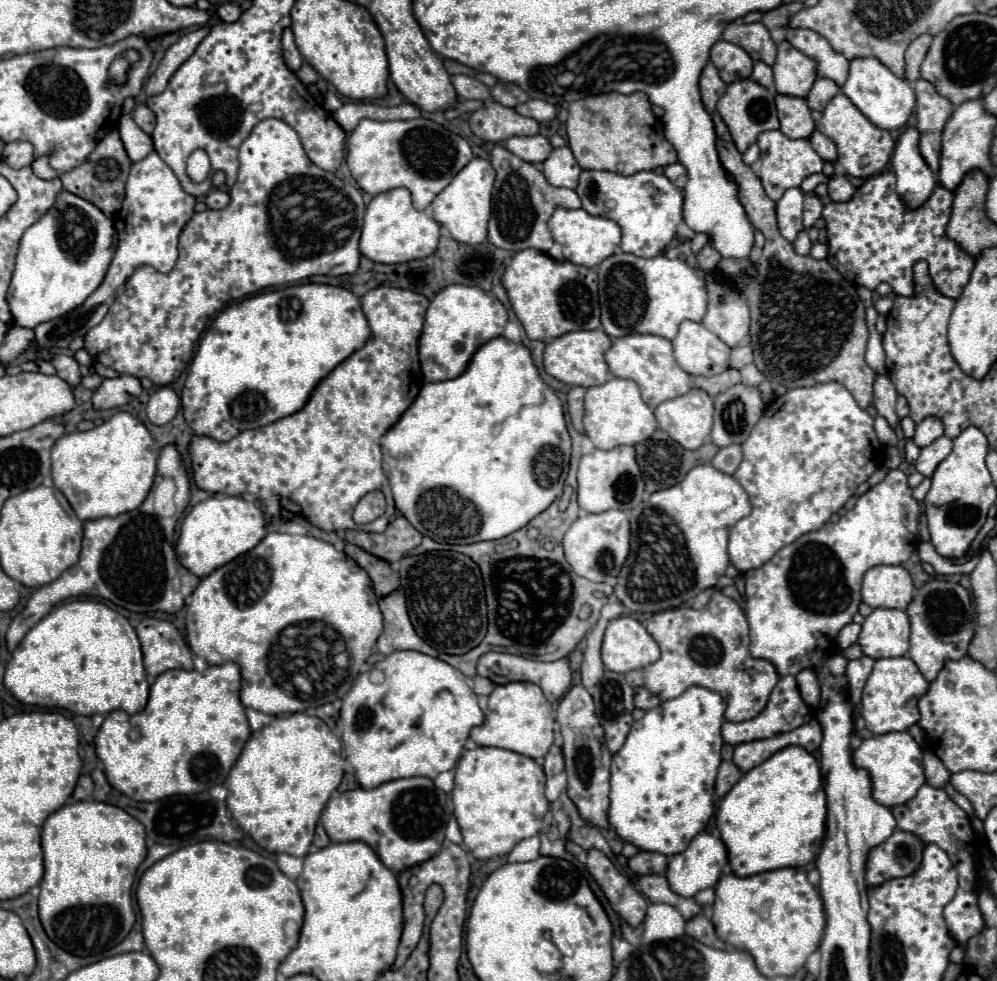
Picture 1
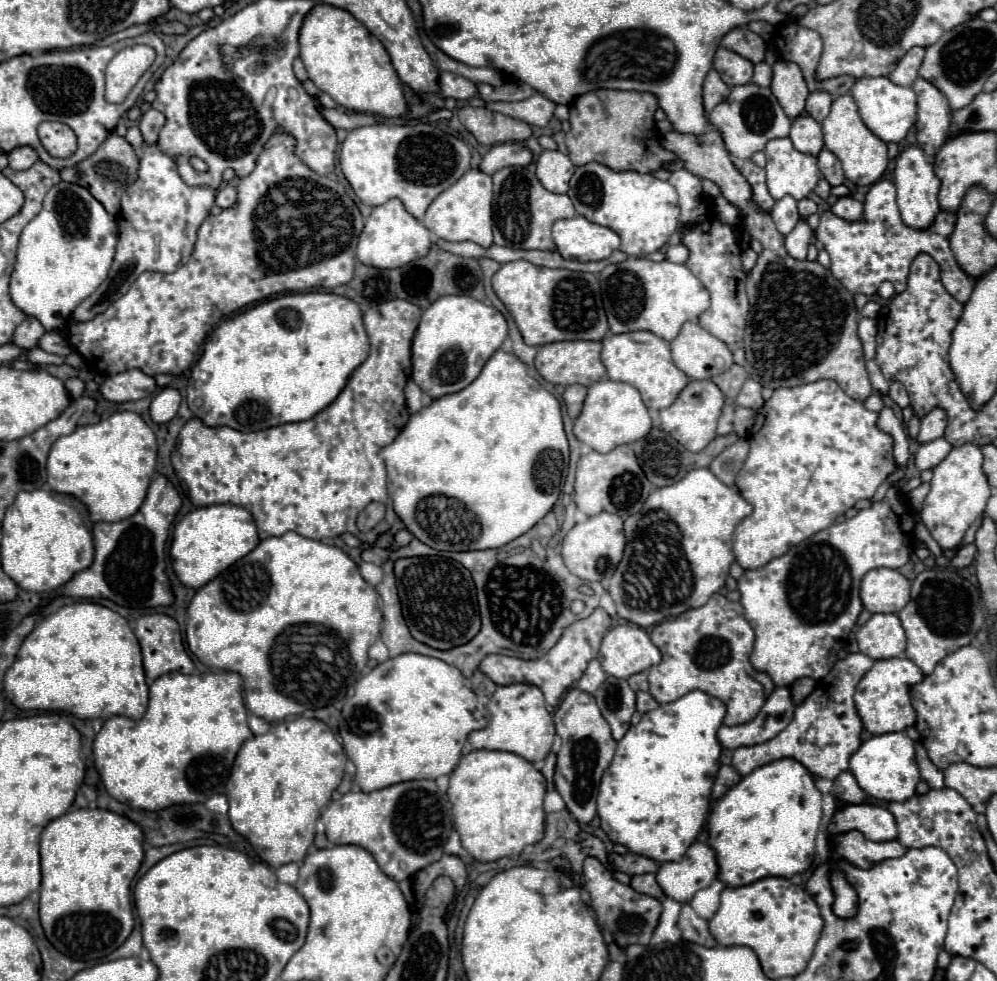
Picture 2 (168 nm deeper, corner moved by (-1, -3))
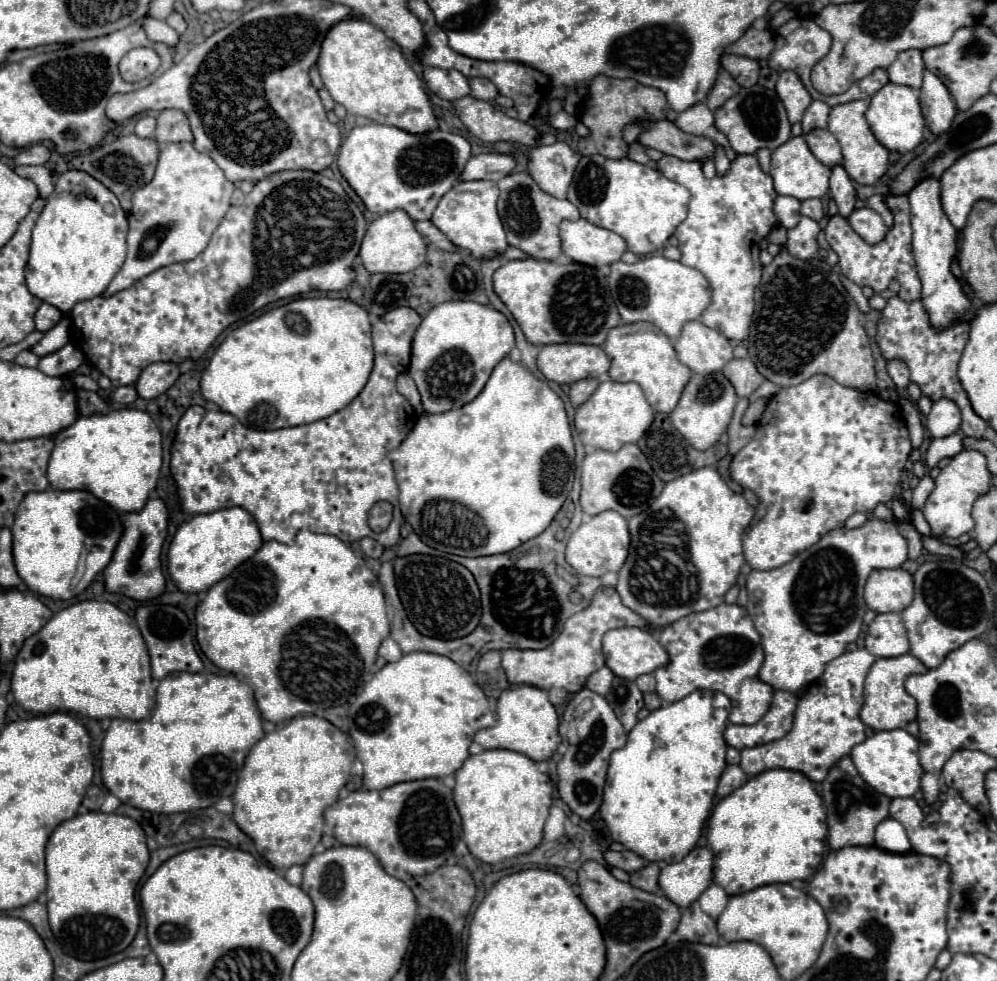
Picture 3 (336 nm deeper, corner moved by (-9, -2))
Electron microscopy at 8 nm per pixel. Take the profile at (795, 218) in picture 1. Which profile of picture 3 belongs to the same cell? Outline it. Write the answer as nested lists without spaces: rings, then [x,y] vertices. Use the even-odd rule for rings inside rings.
[[[777,196],[775,202],[773,202],[773,212],[777,216],[777,222],[783,228],[797,226],[797,222],[801,218],[799,206],[801,206],[801,202],[797,198],[793,198],[793,196]]]

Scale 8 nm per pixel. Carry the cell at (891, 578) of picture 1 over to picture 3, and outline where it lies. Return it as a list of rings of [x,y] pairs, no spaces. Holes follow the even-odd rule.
[[[873,570],[865,584],[867,608],[875,612],[901,612],[913,600],[913,578],[909,572]]]

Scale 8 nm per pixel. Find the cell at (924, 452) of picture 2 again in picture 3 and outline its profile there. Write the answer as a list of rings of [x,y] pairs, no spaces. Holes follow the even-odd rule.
[[[951,434],[951,436],[939,438],[939,440],[931,440],[931,444],[927,448],[927,454],[925,454],[925,464],[929,468],[933,468],[933,466],[937,466],[937,462],[941,458],[955,456],[961,450],[963,450],[963,444],[961,444],[961,436],[959,434]]]

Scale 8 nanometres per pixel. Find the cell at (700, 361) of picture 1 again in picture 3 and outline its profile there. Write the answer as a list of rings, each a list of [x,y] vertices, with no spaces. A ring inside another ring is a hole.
[[[697,320],[687,322],[681,336],[671,342],[677,358],[697,374],[719,372],[729,360],[733,360],[733,346],[729,340]]]

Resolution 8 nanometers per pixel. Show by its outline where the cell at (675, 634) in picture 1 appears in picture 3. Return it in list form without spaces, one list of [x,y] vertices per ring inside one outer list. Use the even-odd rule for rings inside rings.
[[[721,604],[705,612],[689,614],[663,630],[647,632],[651,632],[669,654],[669,664],[653,672],[657,680],[655,692],[665,702],[677,702],[693,690],[717,690],[731,700],[729,722],[753,724],[765,716],[771,706],[773,688],[757,678],[763,664],[763,648],[745,608],[737,604]]]

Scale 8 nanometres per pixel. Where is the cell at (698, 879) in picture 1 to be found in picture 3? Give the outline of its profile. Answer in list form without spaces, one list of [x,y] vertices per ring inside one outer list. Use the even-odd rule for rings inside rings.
[[[693,848],[681,862],[667,864],[659,874],[659,888],[679,908],[693,904],[713,878],[713,852]]]

